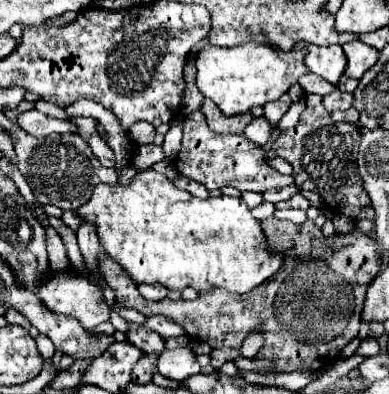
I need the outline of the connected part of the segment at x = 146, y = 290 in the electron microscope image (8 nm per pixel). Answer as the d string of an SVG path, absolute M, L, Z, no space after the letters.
M154 283L154 285L138 285L138 291L140 291L140 295L142 295L144 299L148 299L148 301L160 301L160 299L164 299L166 293L168 293L168 289L166 289L166 287L160 287L158 283Z

